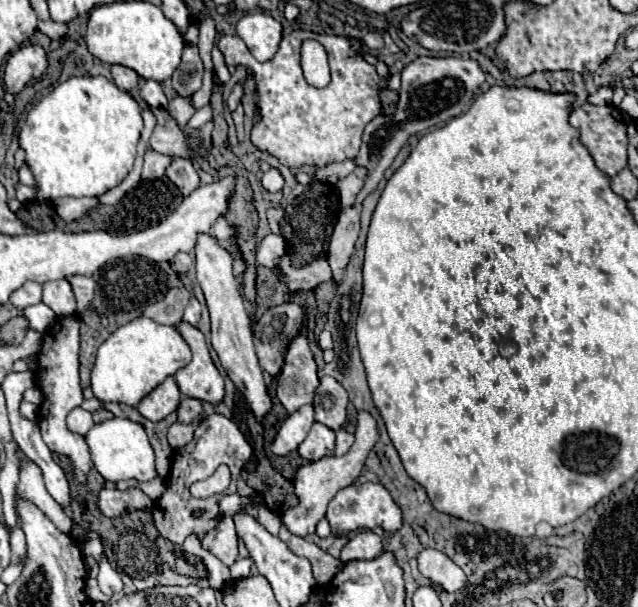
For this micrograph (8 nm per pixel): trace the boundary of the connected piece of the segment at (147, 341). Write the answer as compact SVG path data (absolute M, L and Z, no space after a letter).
M140 316L132 320L130 324L124 324L118 330L114 330L110 338L100 346L94 368L92 368L92 390L94 390L94 396L102 402L120 402L120 404L136 406L148 392L152 392L168 376L174 376L188 362L190 362L190 348L176 326L164 326L154 322L152 318Z

